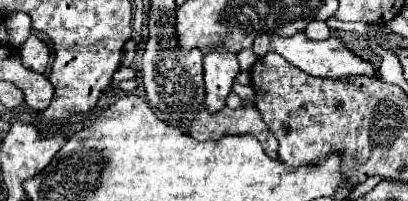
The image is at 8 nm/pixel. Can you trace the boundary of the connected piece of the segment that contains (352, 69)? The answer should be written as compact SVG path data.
M303 32L291 36L291 38L279 38L279 36L269 36L269 34L261 34L253 40L253 52L257 56L263 56L267 52L277 52L281 54L289 64L301 68L303 72L311 74L311 76L319 76L319 78L345 78L345 76L355 76L355 74L361 74L361 76L379 76L379 68L365 60L365 58L359 58L357 54L353 54L345 44L343 40L335 38L335 36L329 36L327 40L321 40L321 42L315 42L315 40L309 40Z

